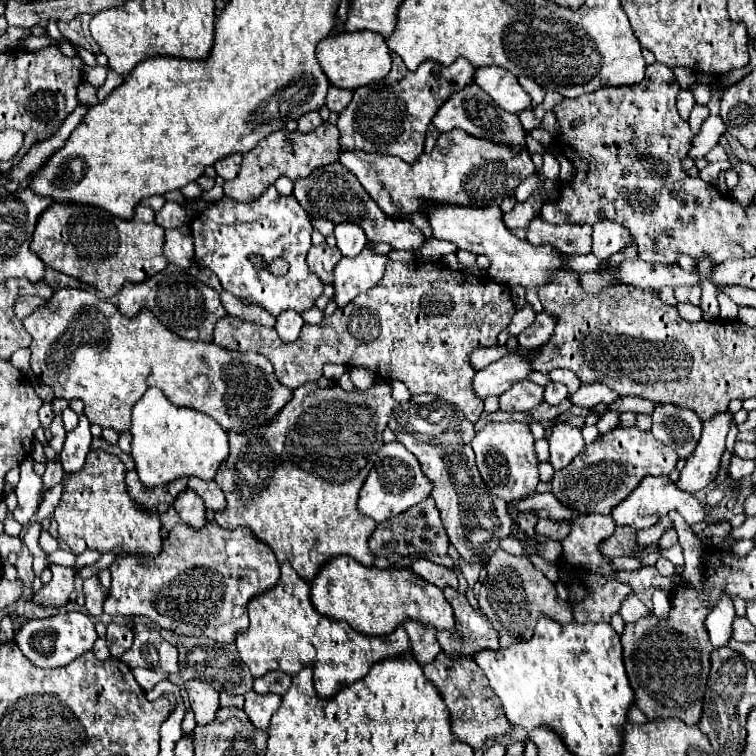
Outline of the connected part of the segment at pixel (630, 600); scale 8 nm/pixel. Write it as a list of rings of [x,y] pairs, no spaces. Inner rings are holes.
[[[636,594],[628,596],[628,598],[624,600],[622,608],[620,608],[620,616],[624,618],[624,622],[626,622],[626,624],[636,622],[636,620],[640,620],[640,618],[648,616],[648,614],[650,614],[650,610],[648,610],[640,600],[638,600],[638,596],[636,596]]]

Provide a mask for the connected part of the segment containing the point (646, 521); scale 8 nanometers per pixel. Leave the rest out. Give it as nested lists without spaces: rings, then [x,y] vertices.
[[[648,476],[646,480],[642,480],[642,484],[638,484],[638,488],[622,504],[618,504],[618,508],[614,508],[612,518],[616,520],[618,526],[632,526],[634,530],[642,530],[654,526],[658,518],[666,516],[670,510],[676,510],[690,526],[706,518],[706,506],[690,492],[680,490],[668,476],[658,476],[658,478]]]

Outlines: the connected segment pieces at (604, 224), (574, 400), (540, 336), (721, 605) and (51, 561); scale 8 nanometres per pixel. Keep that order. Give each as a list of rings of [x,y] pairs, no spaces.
[[[600,220],[594,224],[594,244],[592,254],[598,258],[610,258],[612,254],[620,252],[626,244],[630,244],[634,238],[626,228],[622,228],[618,222],[612,220]]]
[[[582,384],[574,394],[568,394],[568,400],[572,406],[580,406],[580,408],[592,408],[600,402],[612,404],[614,400],[618,400],[620,396],[616,392],[612,392],[606,386],[600,384]]]
[[[540,312],[534,320],[532,326],[524,328],[516,340],[520,346],[524,348],[534,348],[534,346],[542,346],[548,338],[550,338],[550,332],[554,330],[554,320],[550,320],[550,316],[546,316],[546,312]]]
[[[720,594],[718,602],[714,606],[714,610],[706,616],[704,626],[706,632],[710,636],[710,642],[714,648],[728,644],[728,640],[732,638],[732,620],[734,620],[734,606],[728,594]]]
[[[60,548],[60,550],[56,550],[56,552],[52,552],[52,554],[46,556],[46,566],[48,566],[48,568],[54,566],[54,564],[60,564],[60,566],[72,566],[72,564],[74,564],[74,558],[76,558],[76,554],[72,554],[72,552]]]

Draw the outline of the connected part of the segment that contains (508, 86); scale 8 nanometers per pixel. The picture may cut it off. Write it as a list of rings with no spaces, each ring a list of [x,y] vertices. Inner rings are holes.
[[[486,66],[476,70],[476,84],[506,112],[532,110],[532,98],[522,90],[518,78],[506,68]]]

